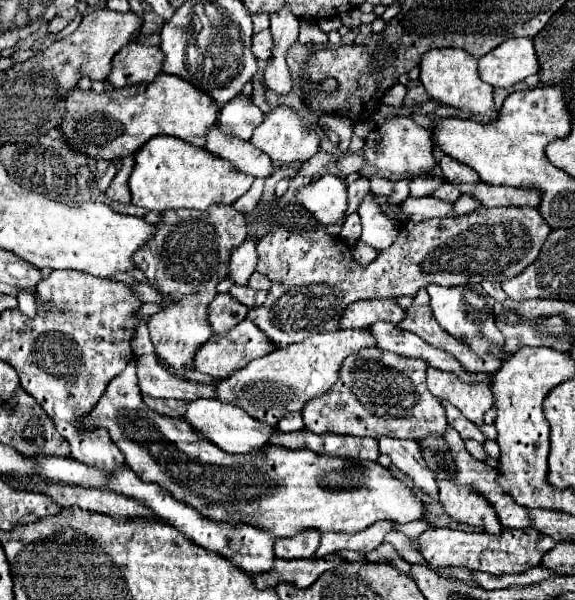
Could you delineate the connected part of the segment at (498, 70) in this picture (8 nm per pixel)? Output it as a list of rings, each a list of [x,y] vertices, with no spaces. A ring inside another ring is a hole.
[[[511,38],[479,58],[479,76],[483,82],[509,88],[539,72],[539,58],[531,38]]]

